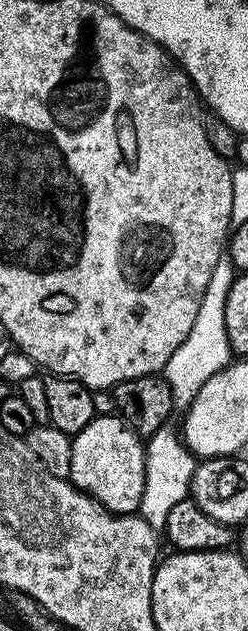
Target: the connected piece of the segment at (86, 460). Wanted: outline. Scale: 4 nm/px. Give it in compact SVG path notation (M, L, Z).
M102 413L95 414L94 419L88 421L88 425L84 425L84 429L80 429L80 433L76 433L72 437L72 469L70 470L69 480L79 491L83 491L86 495L90 495L104 509L108 509L112 512L113 515L135 514L135 512L138 511L140 501L144 497L144 485L146 484L146 449L143 440L126 424L125 419L123 419L121 415L117 413L111 413L111 415L102 415Z

